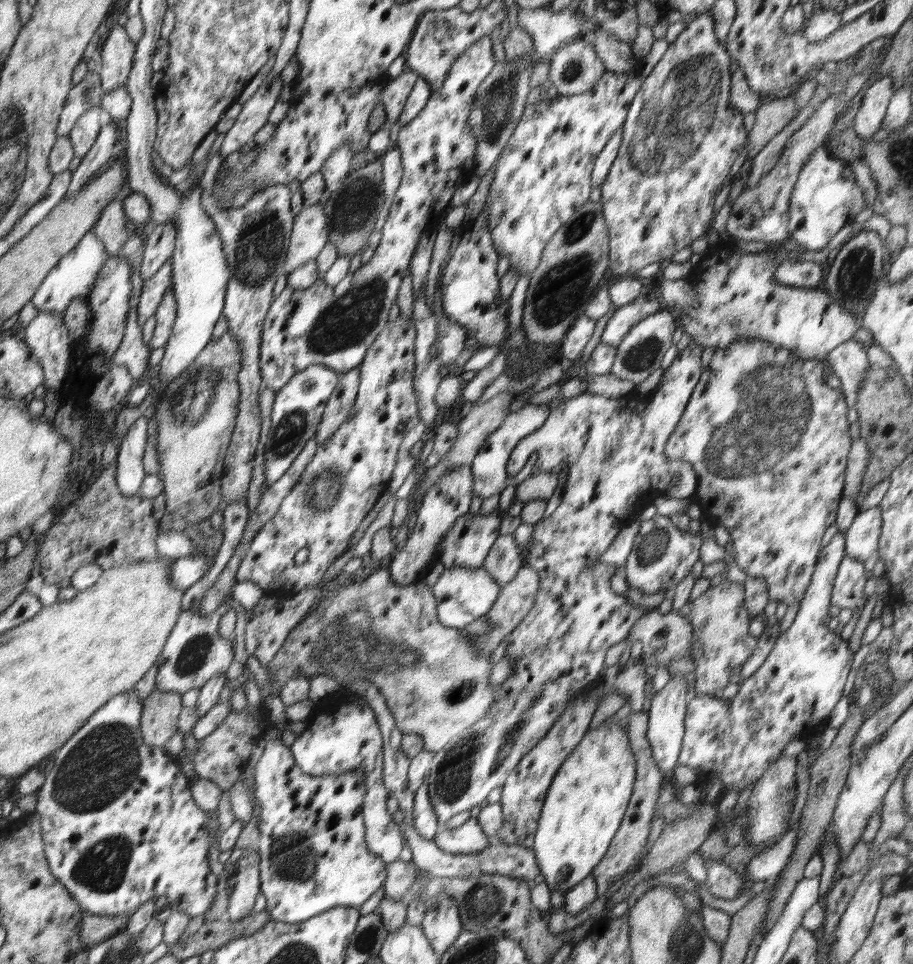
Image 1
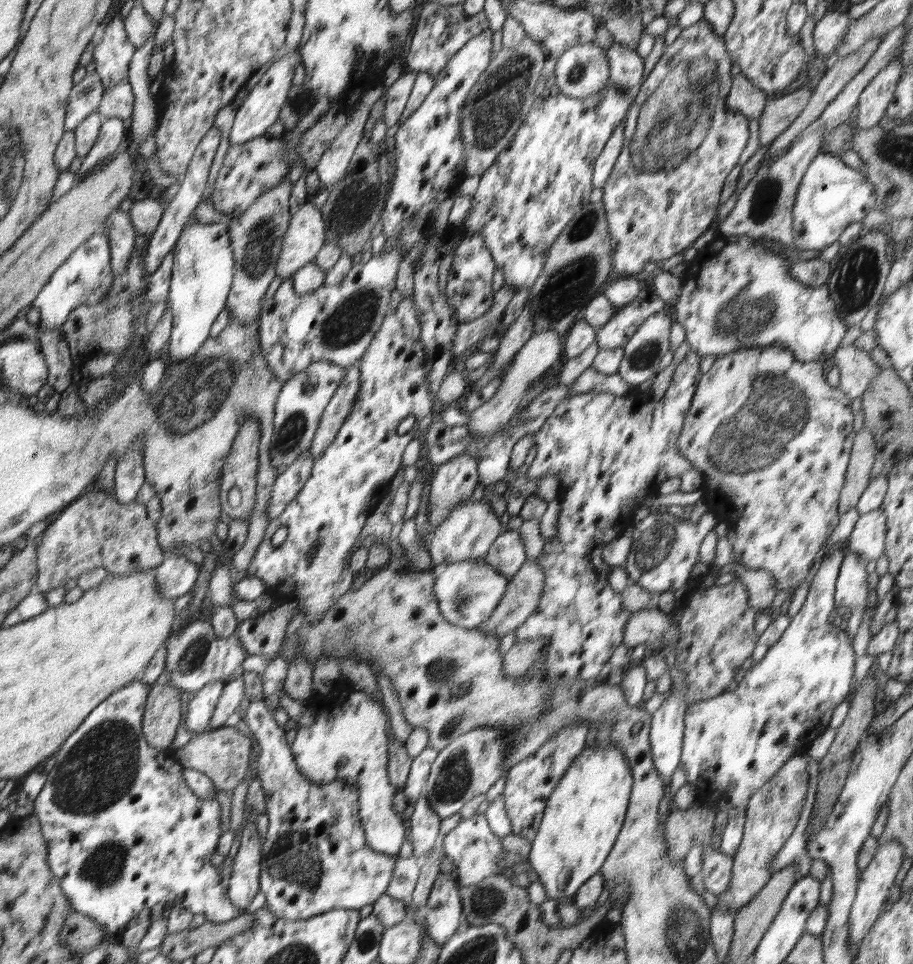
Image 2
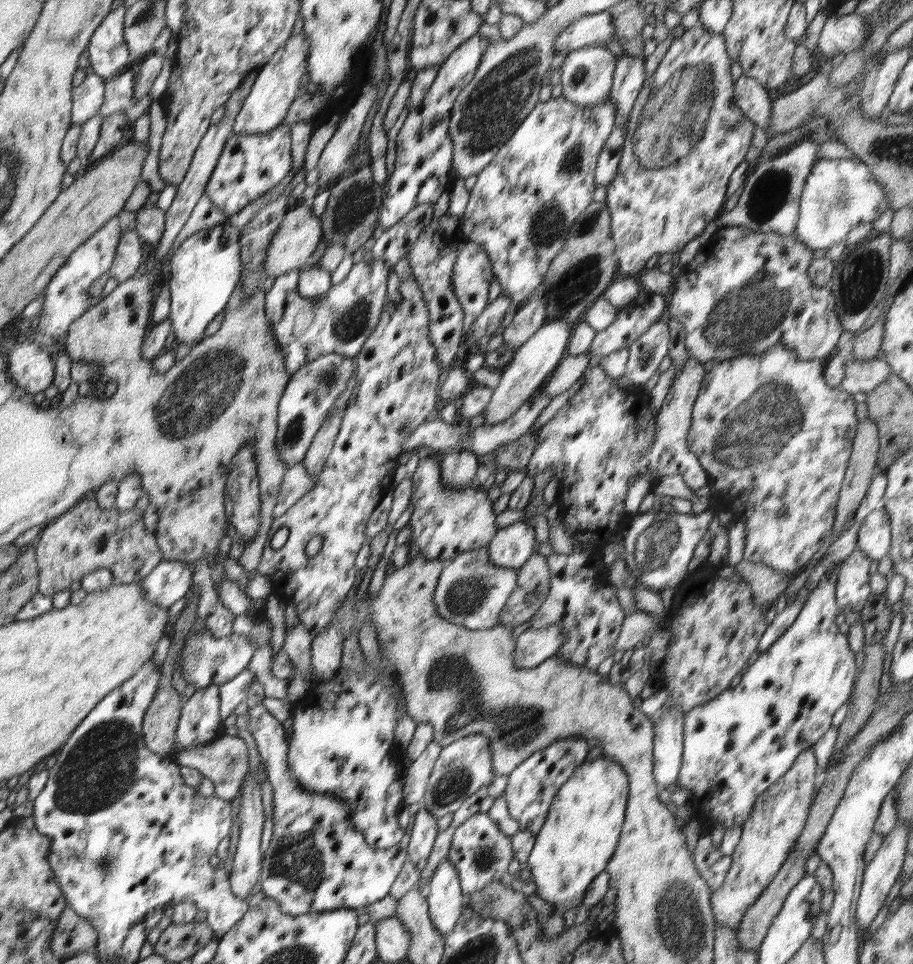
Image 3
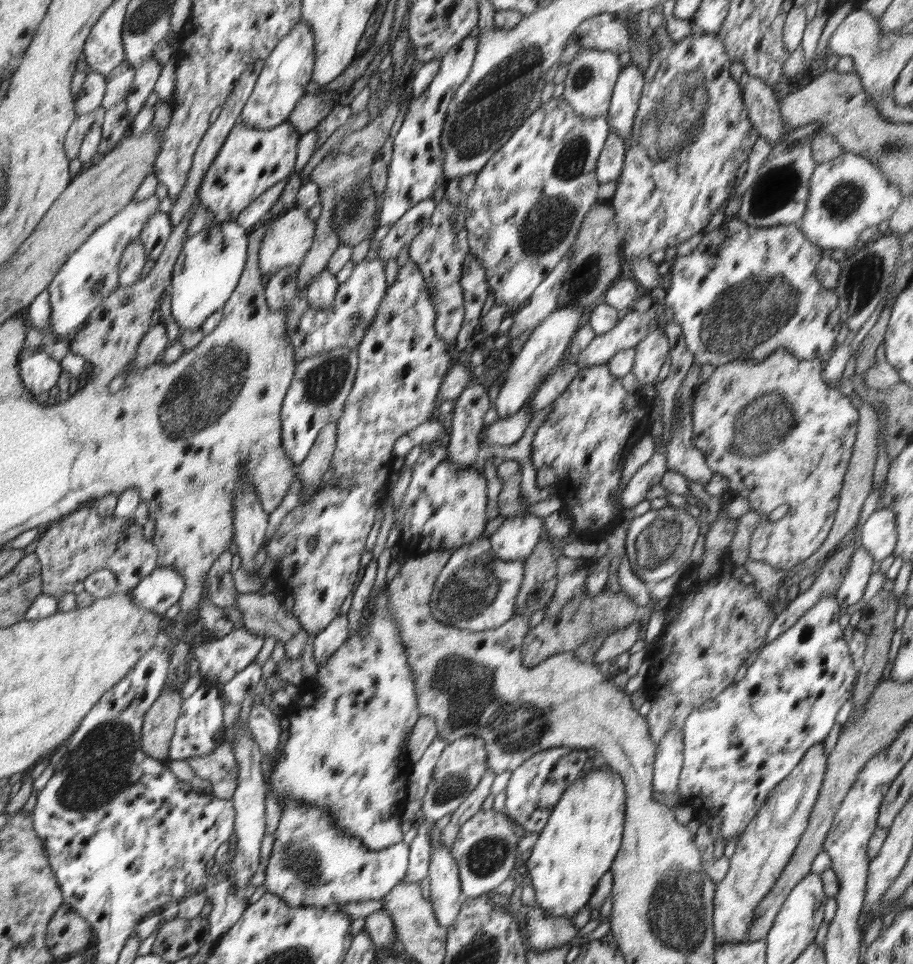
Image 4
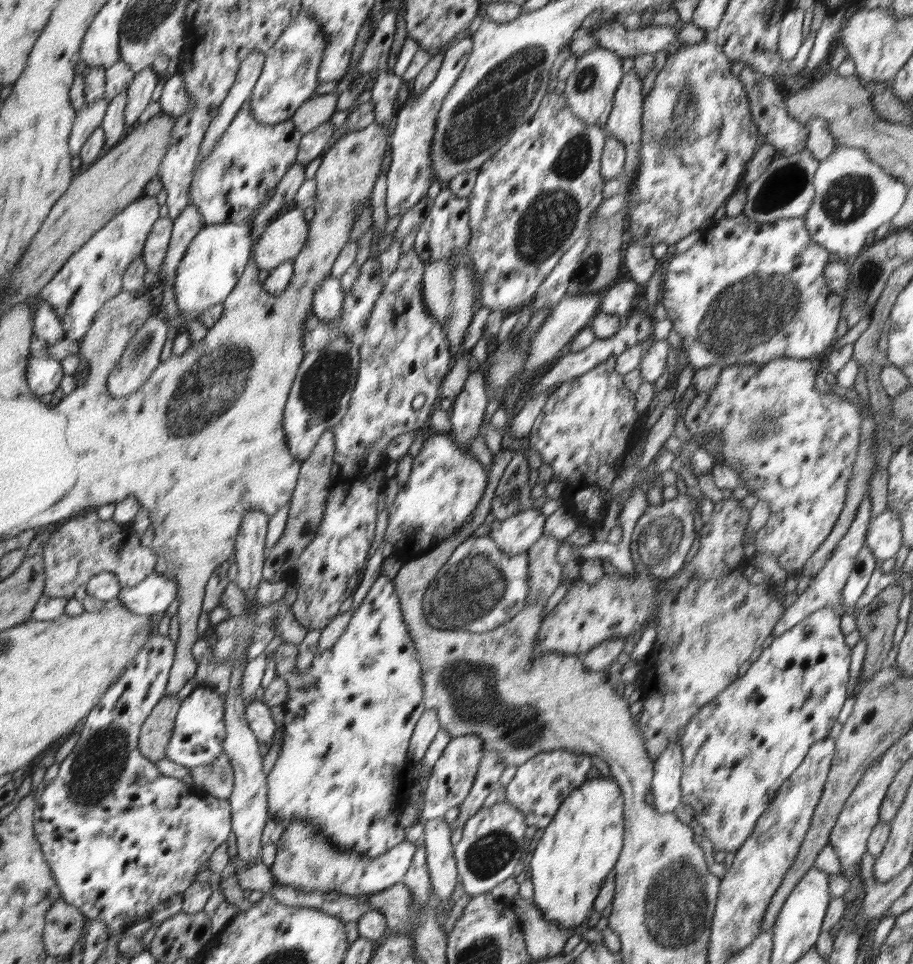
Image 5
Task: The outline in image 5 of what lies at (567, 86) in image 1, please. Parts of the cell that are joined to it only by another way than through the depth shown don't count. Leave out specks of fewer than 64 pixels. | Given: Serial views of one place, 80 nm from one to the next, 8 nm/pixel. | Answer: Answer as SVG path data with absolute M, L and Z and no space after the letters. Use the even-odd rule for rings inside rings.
M607 48L590 49L577 58L576 67L566 80L564 97L567 99L572 114L587 125L598 125L605 128L613 107L616 89L625 74L622 71L623 58Z

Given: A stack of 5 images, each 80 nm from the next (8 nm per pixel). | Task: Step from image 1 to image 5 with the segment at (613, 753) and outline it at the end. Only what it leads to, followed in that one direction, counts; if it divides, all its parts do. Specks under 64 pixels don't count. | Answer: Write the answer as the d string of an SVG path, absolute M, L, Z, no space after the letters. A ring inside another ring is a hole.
M600 777L586 780L559 807L553 821L544 830L531 858L529 871L530 880L534 885L533 904L539 908L547 921L554 921L561 929L574 929L579 932L580 924L588 917L596 896L600 894L604 879L613 870L623 847L623 797L614 779Z

